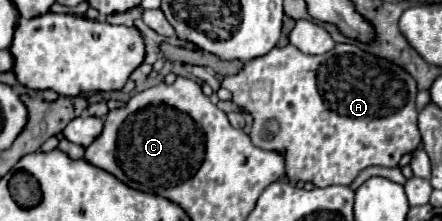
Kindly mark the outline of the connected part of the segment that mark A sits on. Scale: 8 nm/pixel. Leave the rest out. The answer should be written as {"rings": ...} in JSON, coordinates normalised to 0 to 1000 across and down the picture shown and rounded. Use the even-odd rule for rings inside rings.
{"rings":[[[769,190],[756,208],[751,235],[733,253],[697,253],[683,244],[670,208],[652,199],[643,217],[620,217],[597,253],[584,253],[552,290],[552,308],[502,362],[502,389],[525,416],[525,462],[548,480],[557,507],[570,516],[570,652],[593,679],[615,679],[643,706],[647,796],[661,814],[706,824],[710,842],[747,842],[747,833],[778,833],[792,842],[805,796],[842,751],[900,751],[914,697],[937,688],[950,670],[950,597],[946,597],[946,498],[941,498],[941,362],[905,299],[882,271],[855,262],[805,199]],[[783,317],[787,362],[765,326]],[[900,371],[900,407],[887,425],[891,380]],[[602,534],[624,534],[633,552],[633,597],[615,633],[593,633],[588,588]]]}

